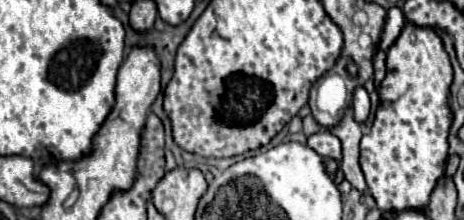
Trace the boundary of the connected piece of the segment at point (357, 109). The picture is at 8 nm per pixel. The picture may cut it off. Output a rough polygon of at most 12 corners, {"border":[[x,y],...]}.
{"border":[[358,86],[352,98],[354,120],[364,124],[370,116],[368,92]]}

